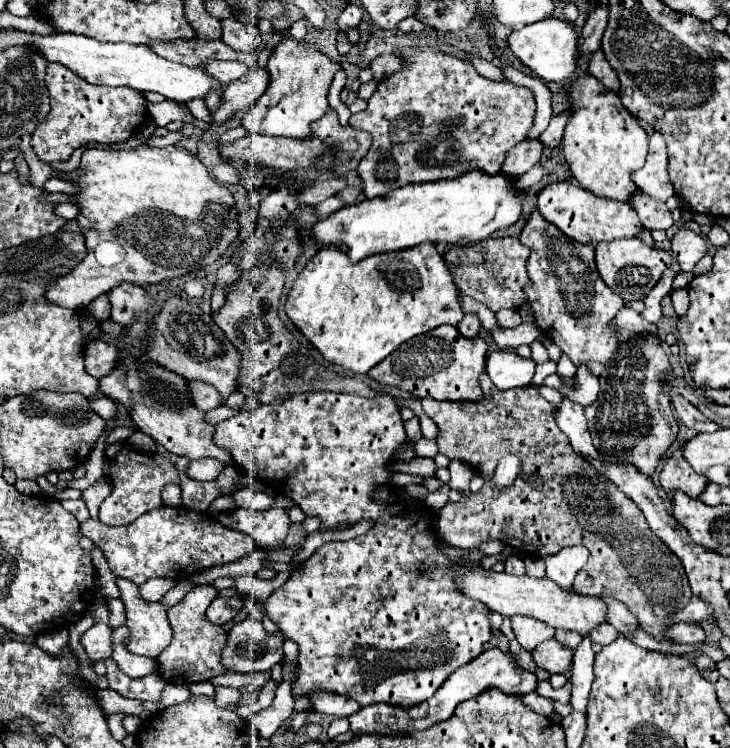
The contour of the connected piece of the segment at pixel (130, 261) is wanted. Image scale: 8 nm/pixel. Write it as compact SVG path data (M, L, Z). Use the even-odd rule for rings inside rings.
M139 146L135 150L119 152L91 148L83 152L81 168L85 174L75 180L81 184L81 192L75 196L75 202L81 208L77 222L85 236L87 256L67 276L49 286L47 296L59 306L83 310L93 298L109 292L119 282L147 286L207 268L215 264L239 236L241 224L237 220L233 194L227 186L215 182L207 174L197 156L179 146Z

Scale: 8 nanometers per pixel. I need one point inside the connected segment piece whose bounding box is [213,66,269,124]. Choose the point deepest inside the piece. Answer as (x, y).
(239, 94)

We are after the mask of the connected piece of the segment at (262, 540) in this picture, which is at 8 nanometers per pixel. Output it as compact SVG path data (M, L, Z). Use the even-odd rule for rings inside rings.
M277 496L279 504L265 510L265 512L255 512L255 510L233 510L233 512L221 512L217 520L231 530L243 532L251 536L259 548L275 548L283 544L287 538L287 528L289 528L289 516L285 514L285 508L291 506L287 498Z

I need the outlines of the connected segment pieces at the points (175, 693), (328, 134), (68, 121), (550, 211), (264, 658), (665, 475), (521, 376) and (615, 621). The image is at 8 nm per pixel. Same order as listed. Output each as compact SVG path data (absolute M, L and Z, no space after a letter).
M167 683L161 694L161 701L158 704L145 701L145 710L156 713L169 706L176 705L187 701L191 696L191 692L185 684Z
M329 110L323 118L313 122L313 134L317 134L321 148L325 148L325 146L339 148L335 172L345 176L349 186L353 186L353 184L361 186L361 182L357 178L357 162L361 160L361 156L367 154L367 150L371 146L369 133L341 126L337 110Z
M63 64L47 66L45 84L51 98L51 112L45 118L45 122L37 124L31 138L35 154L45 164L67 162L75 148L83 146L85 142L125 142L129 136L137 134L143 128L141 124L149 120L145 98L133 88L89 84Z
M553 182L545 186L537 196L537 210L539 214L557 226L565 236L575 242L597 246L599 242L611 242L621 238L639 238L645 226L641 224L637 212L625 202L609 202L607 198L593 198L581 186L571 182Z
M247 618L231 628L227 634L227 644L221 652L221 664L231 670L231 672L259 672L259 670L269 670L275 662L283 660L283 650L281 650L281 638L267 634L261 626L261 622L255 622L253 618Z
M683 444L677 446L677 450L665 460L659 480L667 494L671 494L673 490L683 490L687 496L699 496L709 482L705 476L697 474L683 458Z
M495 350L487 358L487 374L501 390L529 386L535 374L537 362L519 356L515 350Z
M603 598L609 606L609 614L607 614L607 622L611 626L615 626L621 634L633 634L639 624L637 624L637 618L633 618L633 614L629 614L629 610L625 610L619 602L611 602L611 598Z

